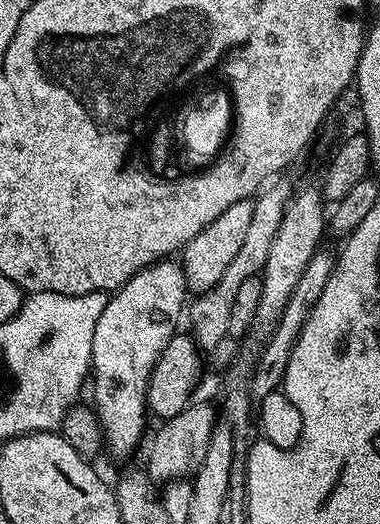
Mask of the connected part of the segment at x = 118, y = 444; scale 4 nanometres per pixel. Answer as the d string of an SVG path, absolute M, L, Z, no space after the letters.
M173 260L154 262L153 265L140 270L131 280L127 280L118 290L112 291L109 303L100 307L93 319L93 360L91 363L91 386L93 382L92 405L101 422L101 433L105 437L105 446L117 458L125 458L141 442L141 433L145 430L147 419L147 384L153 371L155 360L163 348L173 338L173 322L182 321L183 311L187 306L187 287L185 274L180 265Z

